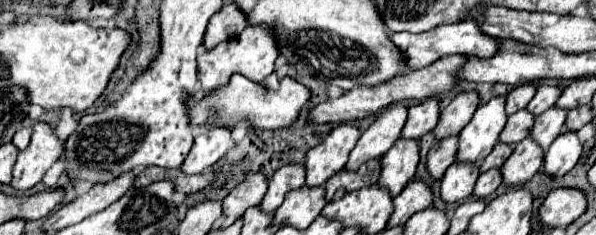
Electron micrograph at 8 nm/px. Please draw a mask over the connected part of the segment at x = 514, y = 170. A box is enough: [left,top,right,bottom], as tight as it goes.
[502,138,544,186]

